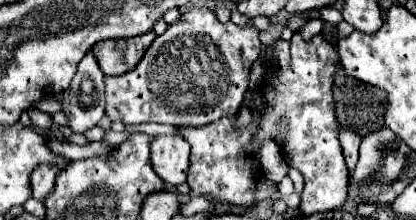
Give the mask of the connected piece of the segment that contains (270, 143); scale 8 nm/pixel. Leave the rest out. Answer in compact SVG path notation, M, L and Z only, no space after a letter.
M266 138L262 142L262 148L260 148L260 166L262 166L262 172L264 172L264 178L280 184L280 180L288 174L288 162L282 158L282 152L280 152L280 146L272 140L272 138Z

